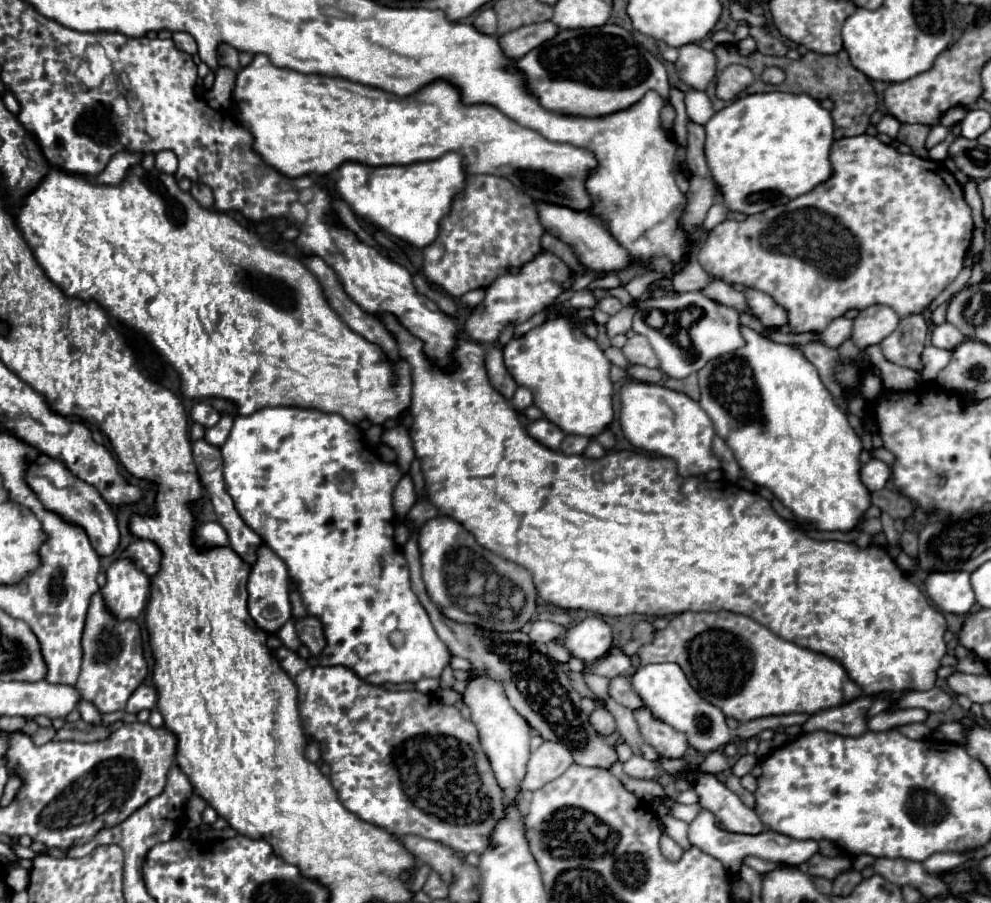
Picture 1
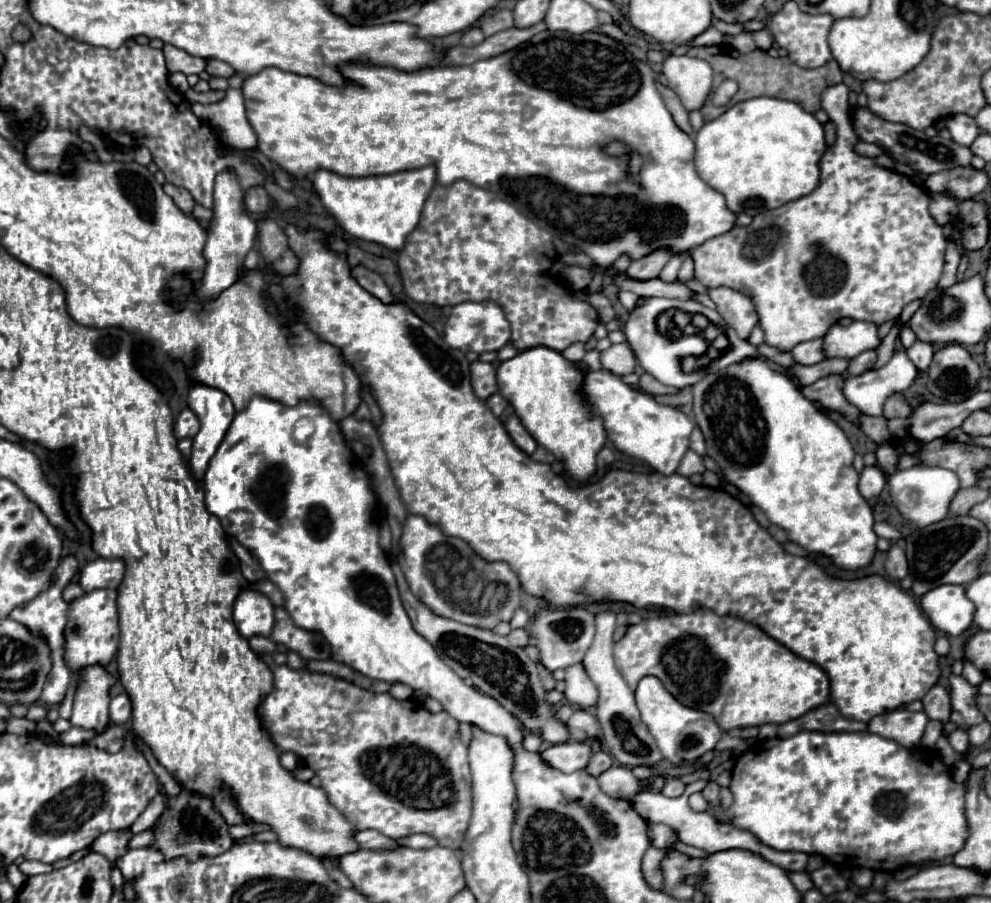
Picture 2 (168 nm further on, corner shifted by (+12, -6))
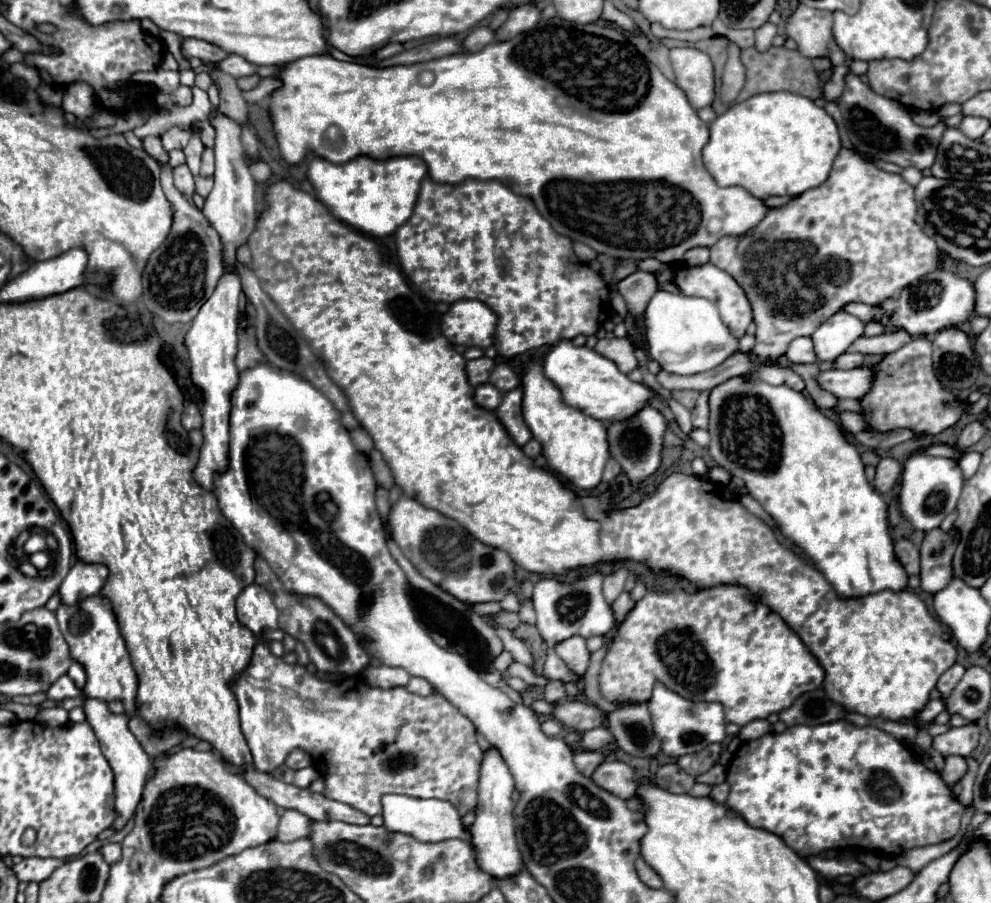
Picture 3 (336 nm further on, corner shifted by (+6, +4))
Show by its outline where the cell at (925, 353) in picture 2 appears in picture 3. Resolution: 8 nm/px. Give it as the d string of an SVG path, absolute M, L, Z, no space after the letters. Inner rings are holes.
M916 337L894 353L884 355L874 367L870 391L860 397L862 415L872 431L886 433L894 429L910 429L916 437L940 435L956 425L964 415L960 399L942 389L932 369L932 343L926 337Z

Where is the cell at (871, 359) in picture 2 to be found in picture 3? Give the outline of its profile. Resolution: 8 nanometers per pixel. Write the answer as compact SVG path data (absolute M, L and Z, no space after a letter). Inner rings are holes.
M842 353L834 361L834 369L854 369L854 367L860 367L862 361L864 361L862 353Z

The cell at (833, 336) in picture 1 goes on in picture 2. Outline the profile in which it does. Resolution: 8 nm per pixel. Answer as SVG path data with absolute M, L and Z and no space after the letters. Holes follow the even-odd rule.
M818 337L818 339L812 339L812 341L796 345L794 351L792 351L796 363L800 363L800 365L814 365L814 363L820 363L822 359L826 359L822 343L824 343L824 339Z

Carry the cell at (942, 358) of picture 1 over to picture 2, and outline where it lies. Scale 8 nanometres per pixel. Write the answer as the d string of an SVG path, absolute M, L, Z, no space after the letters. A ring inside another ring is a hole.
M904 349L896 351L892 359L876 369L858 377L848 377L844 383L844 395L864 415L882 415L882 405L892 393L908 391L918 379L918 369L910 361Z

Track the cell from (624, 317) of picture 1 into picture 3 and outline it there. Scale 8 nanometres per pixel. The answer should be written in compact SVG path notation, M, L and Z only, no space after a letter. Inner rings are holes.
M694 247L694 249L690 249L690 251L686 251L686 255L684 255L684 263L686 265L704 265L704 263L708 263L708 257L710 257L710 249L706 249L706 247Z

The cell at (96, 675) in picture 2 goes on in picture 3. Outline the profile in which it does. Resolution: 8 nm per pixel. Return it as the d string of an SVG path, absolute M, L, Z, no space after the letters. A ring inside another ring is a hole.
M86 699L84 705L84 713L88 723L92 725L102 753L108 761L108 765L112 765L112 773L114 773L114 811L116 811L116 821L110 825L110 829L120 831L126 827L126 823L132 819L134 809L140 801L142 795L142 787L146 781L146 775L150 773L152 761L148 757L148 753L144 753L142 745L138 743L138 739L130 733L128 729L128 717L126 715L114 715L108 711L108 703L98 701L98 699Z

